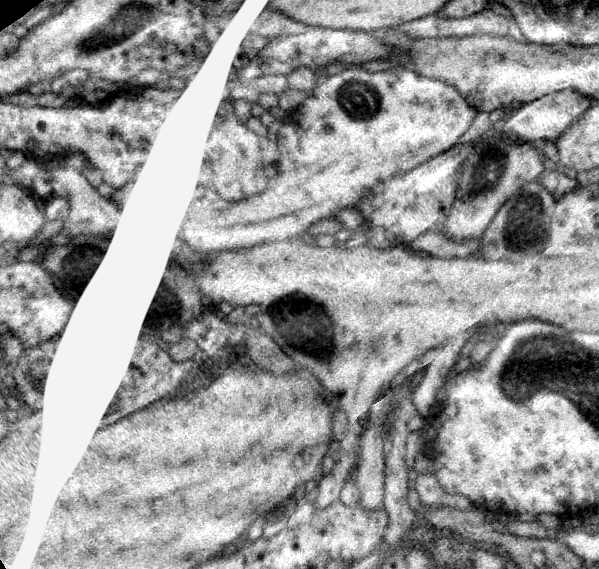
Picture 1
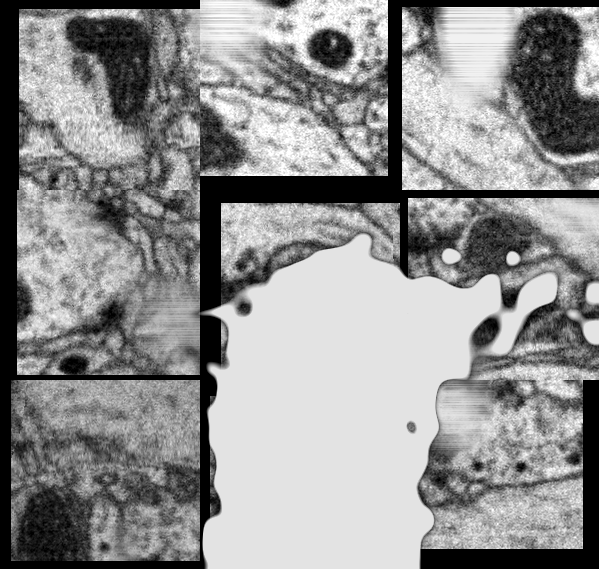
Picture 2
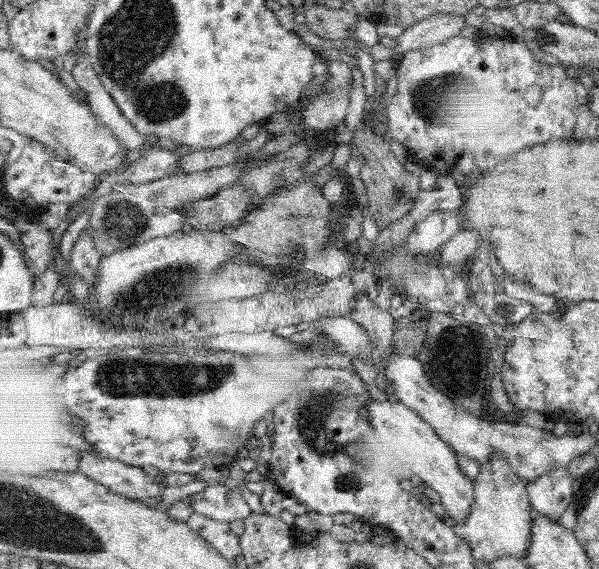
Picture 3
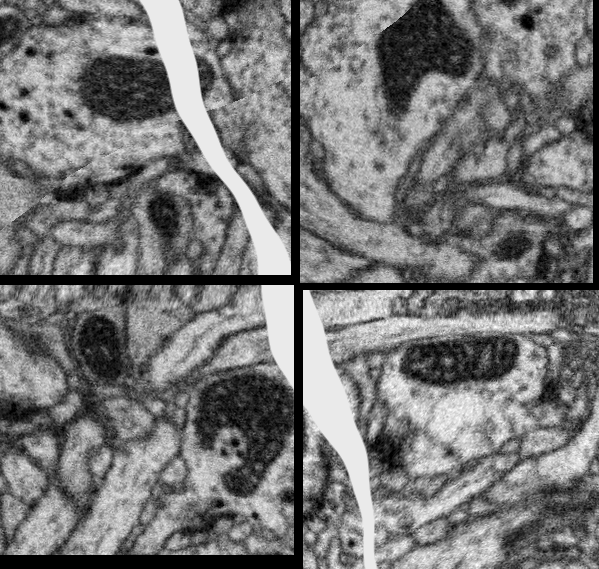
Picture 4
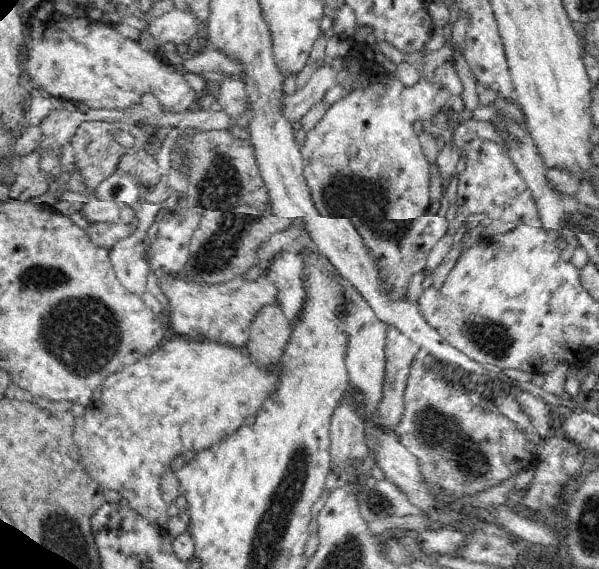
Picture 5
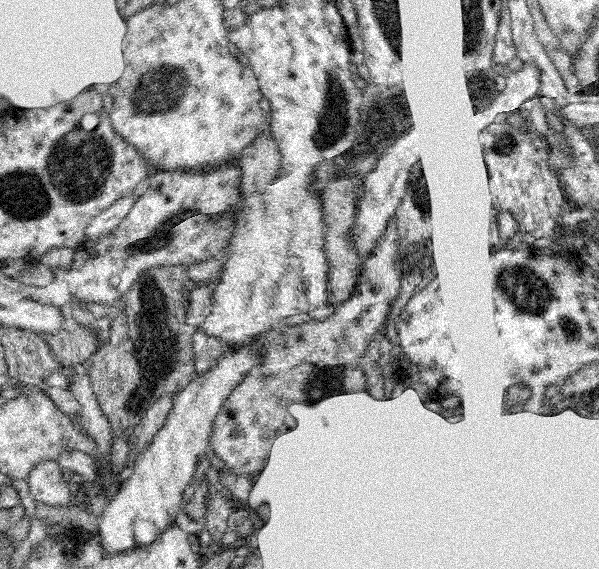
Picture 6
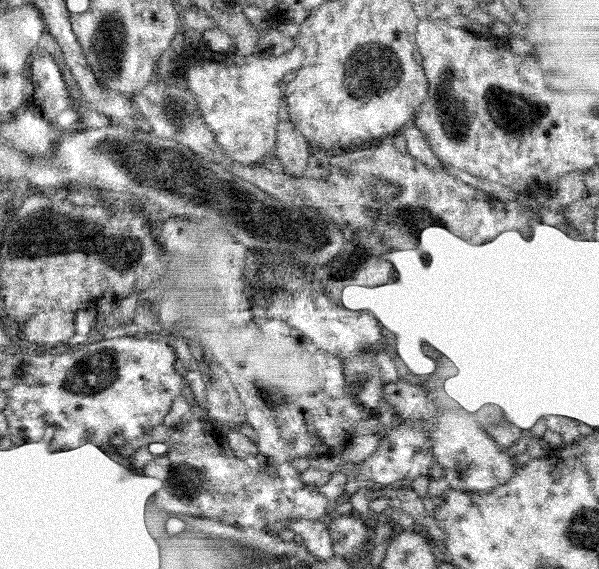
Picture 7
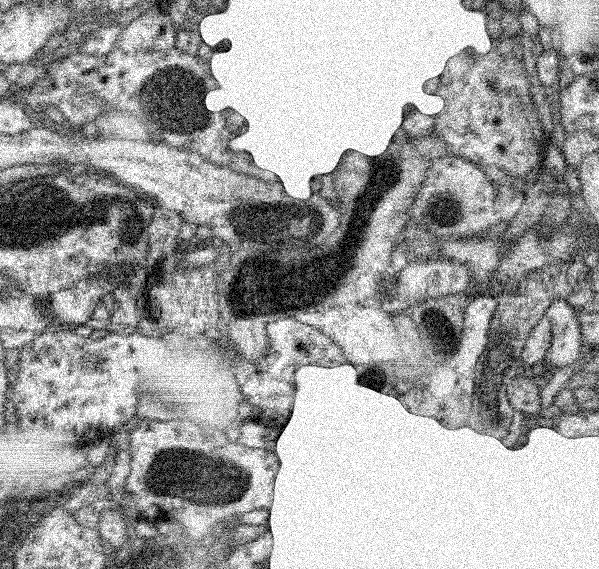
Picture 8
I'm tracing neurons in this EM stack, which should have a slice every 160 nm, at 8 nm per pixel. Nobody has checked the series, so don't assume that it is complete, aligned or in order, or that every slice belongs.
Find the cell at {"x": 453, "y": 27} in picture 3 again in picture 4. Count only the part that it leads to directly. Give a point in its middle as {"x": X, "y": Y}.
{"x": 79, "y": 3}

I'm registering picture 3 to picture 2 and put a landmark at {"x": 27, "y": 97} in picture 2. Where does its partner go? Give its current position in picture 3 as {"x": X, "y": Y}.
{"x": 225, "y": 272}

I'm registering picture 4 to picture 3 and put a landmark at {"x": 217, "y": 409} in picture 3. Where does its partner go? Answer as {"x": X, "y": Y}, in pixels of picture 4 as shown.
{"x": 411, "y": 400}

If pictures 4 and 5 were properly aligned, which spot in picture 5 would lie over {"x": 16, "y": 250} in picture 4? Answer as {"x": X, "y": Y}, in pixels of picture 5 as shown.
{"x": 69, "y": 174}

